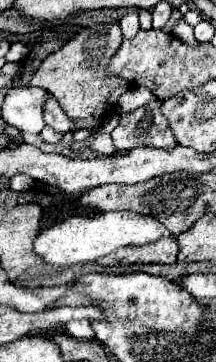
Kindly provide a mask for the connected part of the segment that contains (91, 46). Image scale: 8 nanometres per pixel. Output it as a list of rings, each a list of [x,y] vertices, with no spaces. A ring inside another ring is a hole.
[[[98,24],[90,30],[78,32],[70,42],[66,42],[58,52],[50,54],[36,74],[30,80],[30,86],[46,88],[66,110],[66,114],[80,124],[80,128],[94,128],[100,120],[104,120],[110,112],[114,112],[118,98],[128,90],[128,82],[124,78],[106,76],[106,68],[110,58],[122,44],[122,32],[118,24]]]

